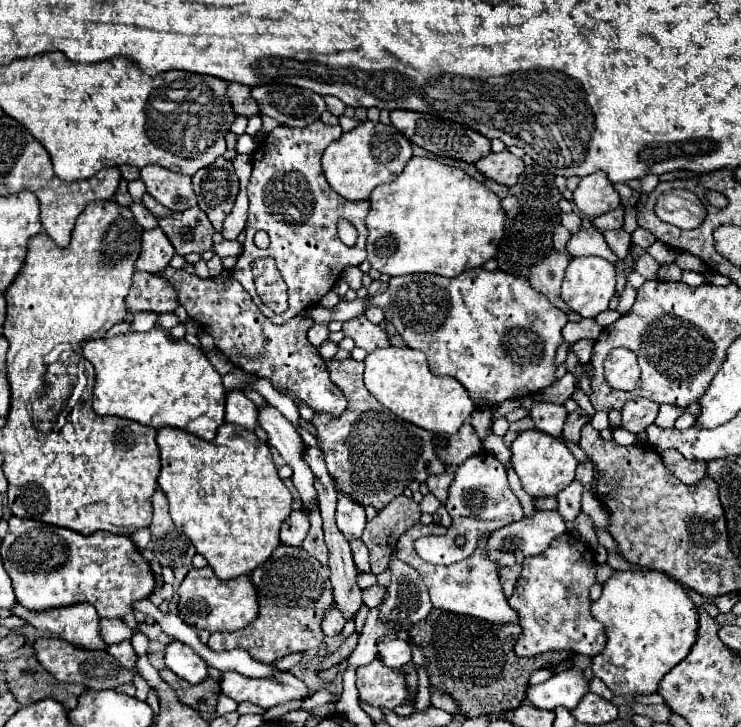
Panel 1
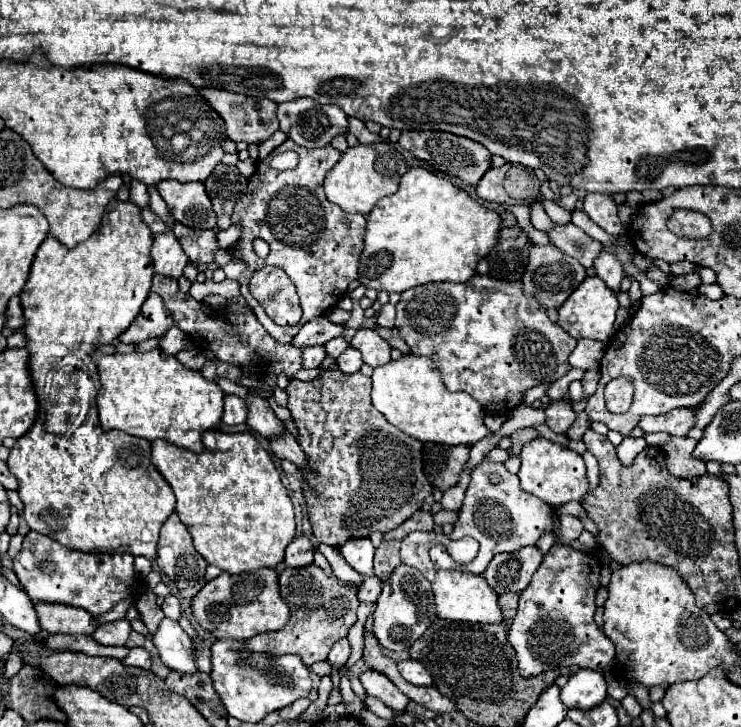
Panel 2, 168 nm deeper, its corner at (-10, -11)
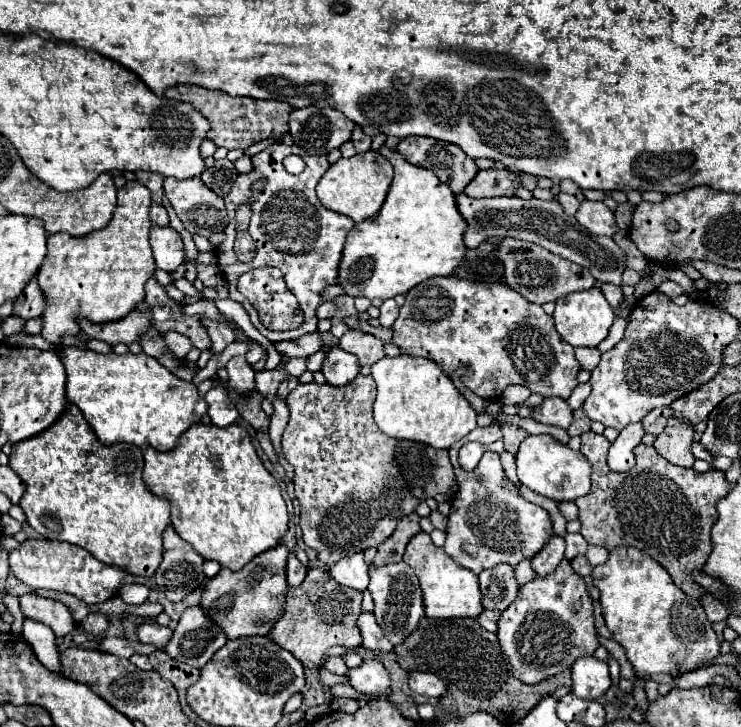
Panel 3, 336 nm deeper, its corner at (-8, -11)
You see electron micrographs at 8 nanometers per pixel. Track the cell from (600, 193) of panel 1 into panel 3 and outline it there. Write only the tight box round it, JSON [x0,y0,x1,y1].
[574,201,618,237]

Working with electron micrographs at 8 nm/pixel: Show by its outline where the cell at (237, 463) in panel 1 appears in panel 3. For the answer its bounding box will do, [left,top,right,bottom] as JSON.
[144,423,288,571]

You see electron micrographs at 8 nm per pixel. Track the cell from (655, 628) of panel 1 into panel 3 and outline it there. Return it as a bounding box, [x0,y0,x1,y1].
[592,547,720,677]

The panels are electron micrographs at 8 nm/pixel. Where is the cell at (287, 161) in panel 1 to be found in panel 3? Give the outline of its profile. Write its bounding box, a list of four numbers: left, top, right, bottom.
[216,143,352,343]

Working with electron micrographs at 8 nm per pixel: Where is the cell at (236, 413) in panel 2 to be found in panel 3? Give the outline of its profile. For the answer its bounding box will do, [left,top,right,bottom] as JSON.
[204,387,240,427]

